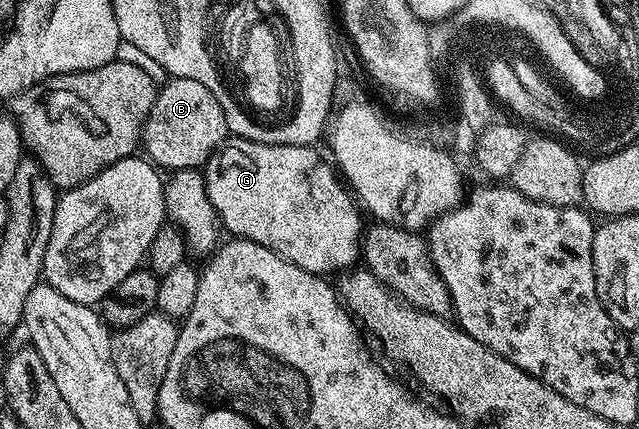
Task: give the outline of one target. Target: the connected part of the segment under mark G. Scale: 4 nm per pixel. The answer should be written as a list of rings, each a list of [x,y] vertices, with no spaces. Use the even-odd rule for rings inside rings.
[[[232,138],[221,144],[208,159],[203,178],[225,233],[258,242],[307,272],[329,274],[338,268],[351,269],[361,259],[361,209],[351,191],[342,183],[337,169],[327,159],[320,160],[316,150],[307,144],[263,144]]]

